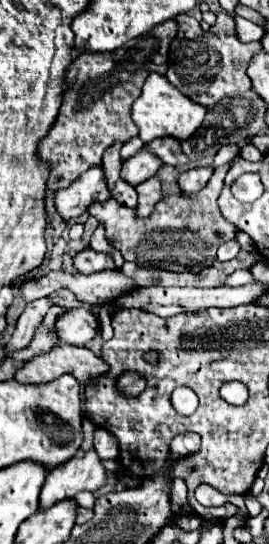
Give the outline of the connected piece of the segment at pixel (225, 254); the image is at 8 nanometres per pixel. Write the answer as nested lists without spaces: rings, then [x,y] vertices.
[[[233,239],[233,241],[227,241],[227,243],[221,245],[221,249],[217,251],[217,257],[219,257],[219,261],[229,261],[229,259],[237,257],[239,251],[241,251],[241,247],[239,247],[239,243]]]

